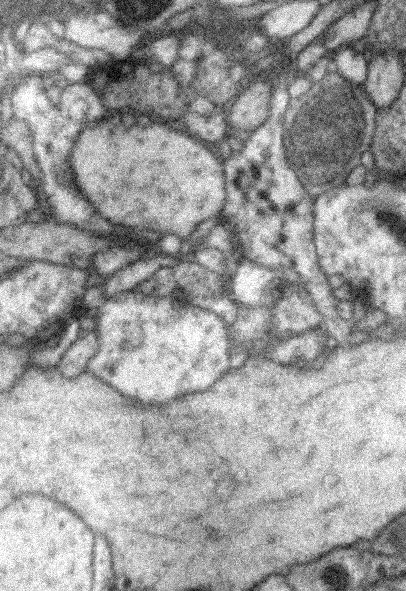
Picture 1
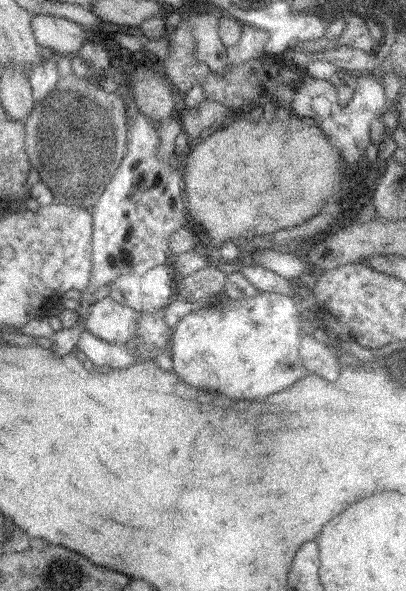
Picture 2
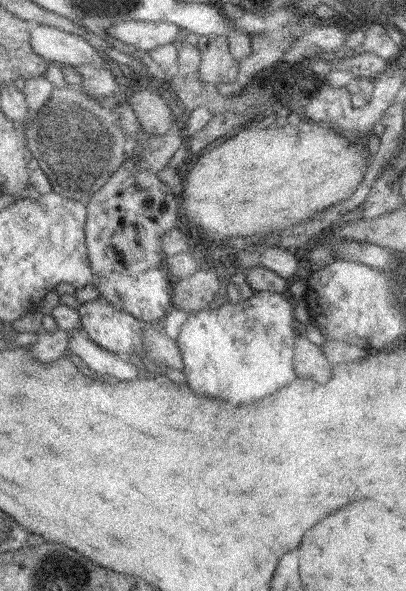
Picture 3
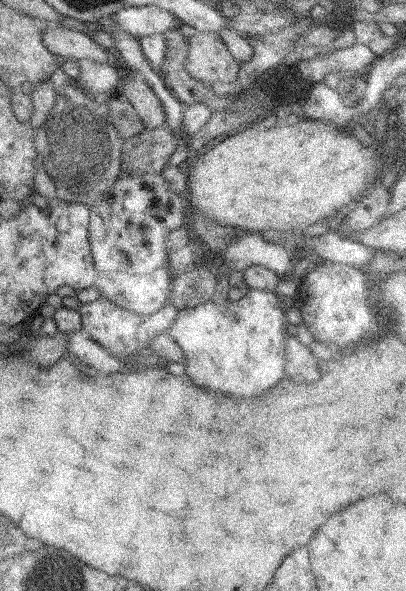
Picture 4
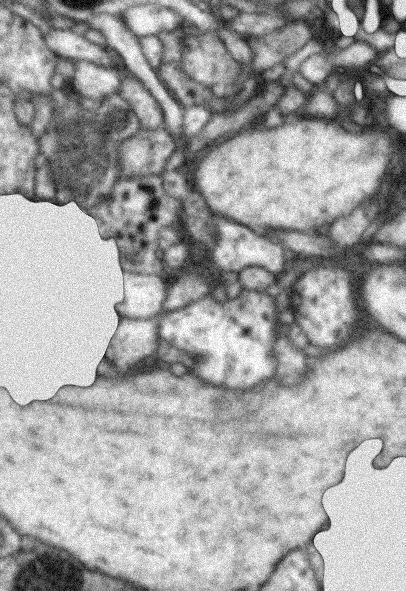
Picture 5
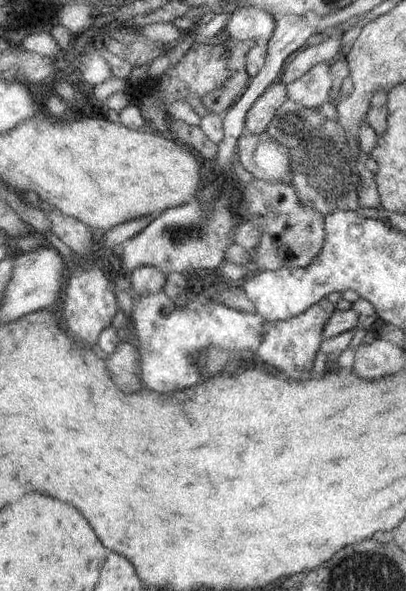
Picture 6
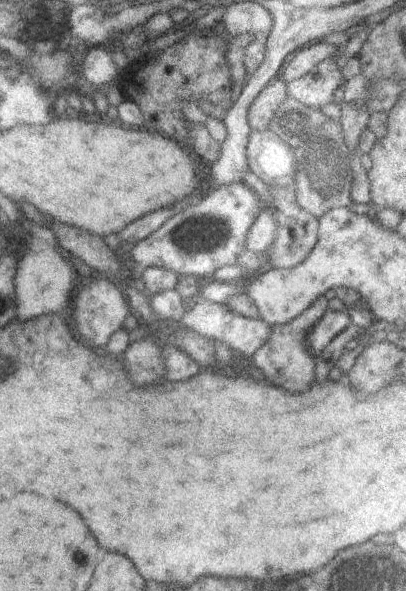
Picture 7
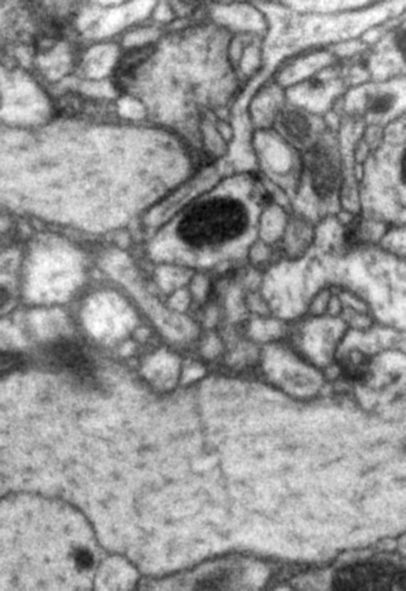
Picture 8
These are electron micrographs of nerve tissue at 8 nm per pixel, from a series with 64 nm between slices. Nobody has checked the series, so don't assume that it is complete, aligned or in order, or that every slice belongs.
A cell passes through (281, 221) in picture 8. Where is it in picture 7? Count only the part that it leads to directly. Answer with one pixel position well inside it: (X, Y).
(260, 240)

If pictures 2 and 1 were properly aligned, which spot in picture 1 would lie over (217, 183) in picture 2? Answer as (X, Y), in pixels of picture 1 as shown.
(184, 183)

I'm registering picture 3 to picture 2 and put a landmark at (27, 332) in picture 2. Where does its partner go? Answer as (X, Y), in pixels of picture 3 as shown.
(18, 326)

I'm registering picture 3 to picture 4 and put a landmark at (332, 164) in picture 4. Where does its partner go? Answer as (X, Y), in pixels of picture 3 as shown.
(334, 162)

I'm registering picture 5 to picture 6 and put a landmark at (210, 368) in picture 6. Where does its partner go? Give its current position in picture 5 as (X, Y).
(198, 363)

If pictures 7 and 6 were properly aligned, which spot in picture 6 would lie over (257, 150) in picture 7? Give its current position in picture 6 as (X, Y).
(256, 152)

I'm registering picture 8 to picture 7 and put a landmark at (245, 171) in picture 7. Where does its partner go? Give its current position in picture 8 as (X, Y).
(247, 163)

